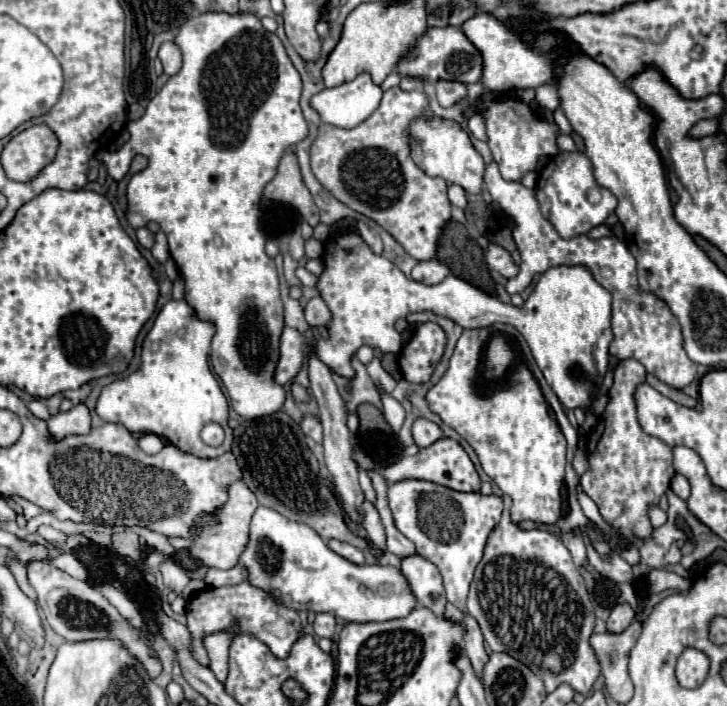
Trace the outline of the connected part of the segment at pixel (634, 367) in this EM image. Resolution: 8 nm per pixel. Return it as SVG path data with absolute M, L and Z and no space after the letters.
M622 360L614 370L608 406L594 430L588 434L590 468L586 474L582 474L580 484L584 492L598 504L602 518L614 528L614 534L608 536L592 524L586 526L586 534L590 536L596 552L606 560L612 552L626 550L634 538L652 538L654 526L650 522L648 510L658 506L660 496L670 488L670 480L674 476L672 448L646 434L638 422L634 392L642 382L646 382L646 368L638 360Z

